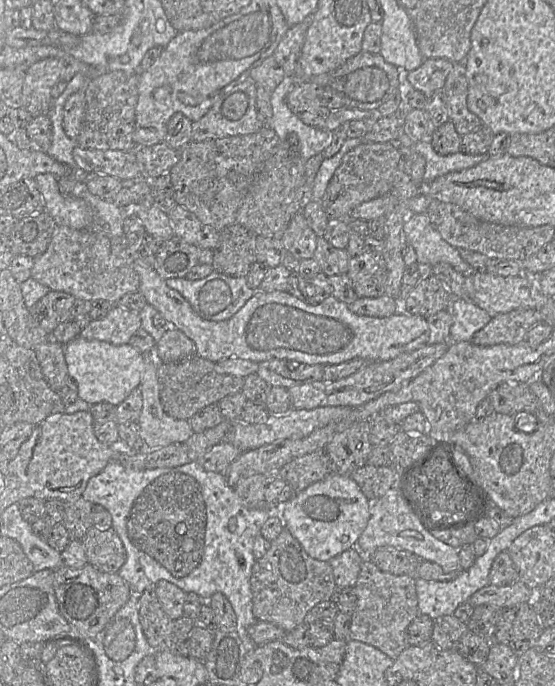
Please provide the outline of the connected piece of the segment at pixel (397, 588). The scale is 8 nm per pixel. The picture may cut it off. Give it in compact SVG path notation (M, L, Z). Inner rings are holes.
M364 556L364 561L362 562L354 590L357 596L357 604L351 613L348 639L369 644L381 650L393 660L395 660L407 646L413 646L407 643L407 628L419 614L416 583L413 577L384 572Z

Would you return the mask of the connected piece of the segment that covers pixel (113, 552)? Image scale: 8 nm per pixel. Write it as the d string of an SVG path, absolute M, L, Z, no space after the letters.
M92 526L80 541L85 547L88 563L98 570L117 573L126 561L126 550L113 528Z

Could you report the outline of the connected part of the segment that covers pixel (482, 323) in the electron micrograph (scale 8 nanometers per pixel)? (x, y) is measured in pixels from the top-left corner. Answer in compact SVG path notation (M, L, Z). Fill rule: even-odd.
M452 297L449 311L452 316L450 328L450 342L470 341L472 336L485 327L491 316L471 300Z

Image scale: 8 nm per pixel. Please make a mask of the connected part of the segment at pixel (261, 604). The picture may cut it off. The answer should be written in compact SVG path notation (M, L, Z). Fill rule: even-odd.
M284 528L276 539L271 541L265 555L256 559L250 578L253 614L257 620L275 624L286 632L303 623L306 614L318 603L328 601L336 590L333 570L328 561L310 557L300 543Z

